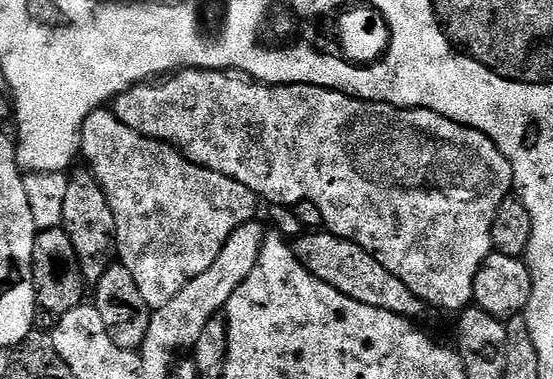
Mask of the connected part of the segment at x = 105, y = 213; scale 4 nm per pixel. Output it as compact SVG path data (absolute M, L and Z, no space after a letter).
M81 167L78 173L68 174L60 228L64 229L67 239L71 239L71 247L75 247L75 255L79 259L79 267L86 282L96 283L103 279L103 271L107 271L118 260L115 215L111 215L111 207L107 203L107 195L103 195L103 187L99 187L88 168Z

